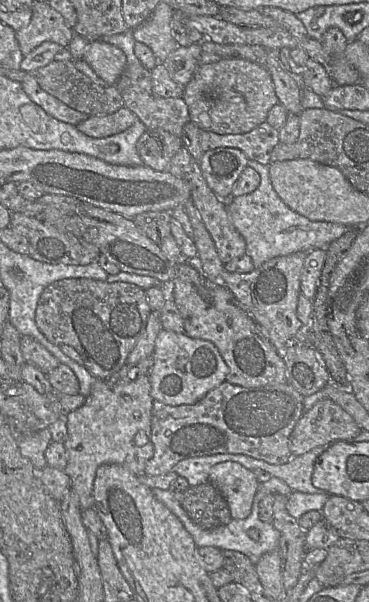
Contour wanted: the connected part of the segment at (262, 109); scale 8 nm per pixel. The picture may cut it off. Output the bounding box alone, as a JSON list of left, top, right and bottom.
[182,59,279,134]

